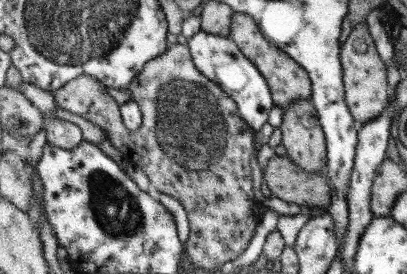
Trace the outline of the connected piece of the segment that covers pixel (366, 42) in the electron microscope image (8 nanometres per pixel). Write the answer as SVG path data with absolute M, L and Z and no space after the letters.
M366 22L352 25L352 28L346 32L341 48L341 68L345 104L357 125L368 123L386 108L388 96L386 96L386 67L374 49Z

